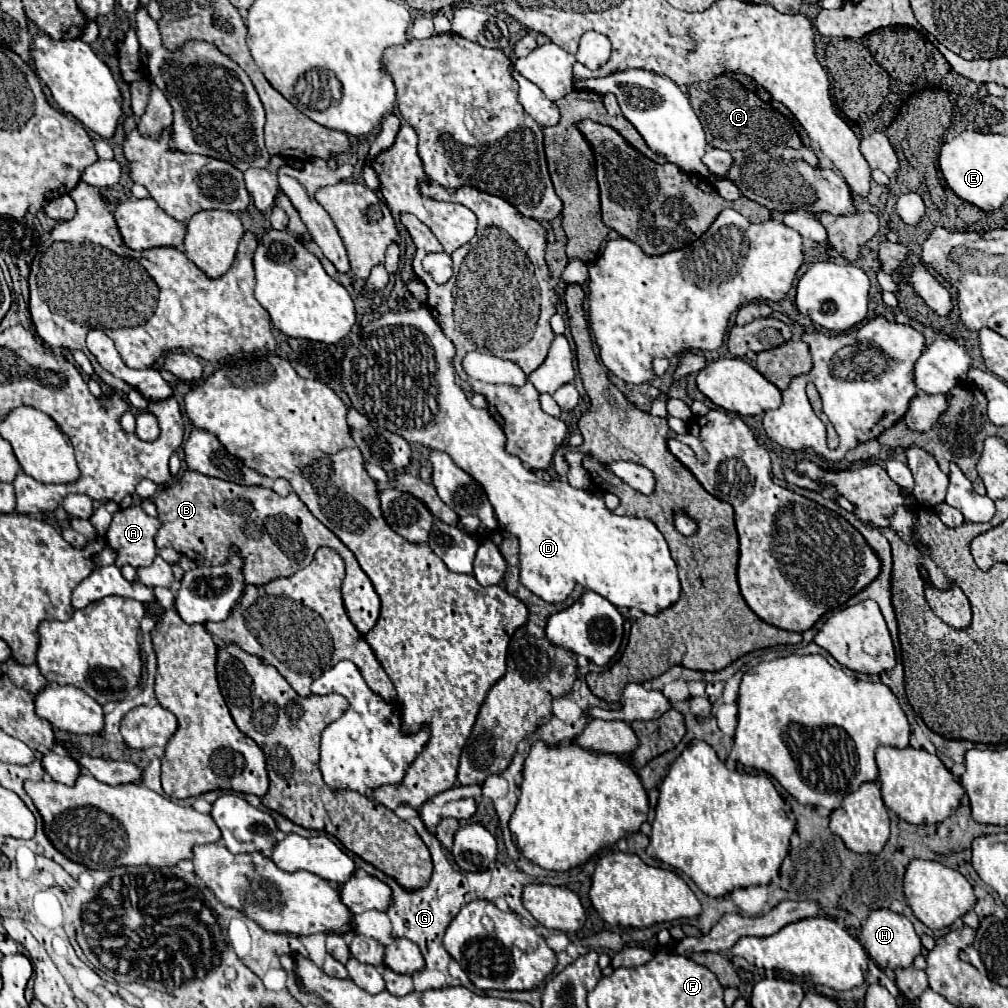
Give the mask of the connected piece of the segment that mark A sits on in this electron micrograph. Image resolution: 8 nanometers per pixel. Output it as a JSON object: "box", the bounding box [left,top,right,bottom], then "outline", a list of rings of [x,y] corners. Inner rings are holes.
{"box":[107,505,159,567],"outline":[[[139,505],[119,509],[113,513],[113,521],[107,531],[107,543],[117,551],[115,565],[147,567],[157,557],[155,535],[159,529],[159,519],[149,517]]]}

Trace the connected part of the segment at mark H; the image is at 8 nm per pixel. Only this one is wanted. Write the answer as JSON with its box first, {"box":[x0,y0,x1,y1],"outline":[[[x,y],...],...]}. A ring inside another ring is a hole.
{"box":[861,909,921,969],"outline":[[[877,909],[869,913],[869,917],[861,925],[861,943],[879,967],[887,965],[889,969],[911,967],[913,959],[921,953],[921,939],[915,933],[913,923],[905,915],[893,913],[889,909]]]}

